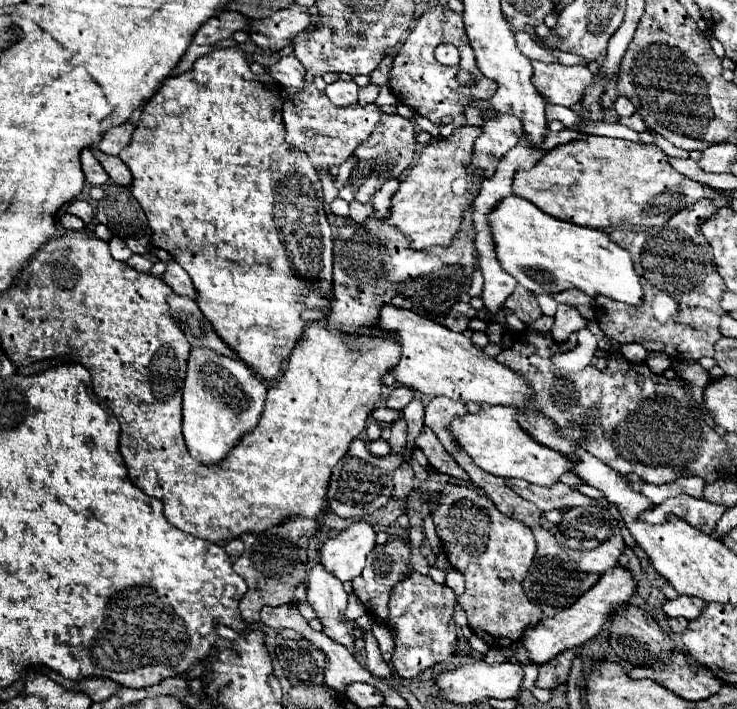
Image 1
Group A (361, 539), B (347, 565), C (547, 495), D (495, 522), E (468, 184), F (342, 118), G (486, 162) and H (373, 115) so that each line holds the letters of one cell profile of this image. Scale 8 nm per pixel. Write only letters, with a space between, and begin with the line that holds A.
A B
C
D
E
F H
G

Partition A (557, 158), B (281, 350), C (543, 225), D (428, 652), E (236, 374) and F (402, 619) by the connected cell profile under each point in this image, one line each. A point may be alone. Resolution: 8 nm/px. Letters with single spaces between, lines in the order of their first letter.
A
B
C
D F
E

